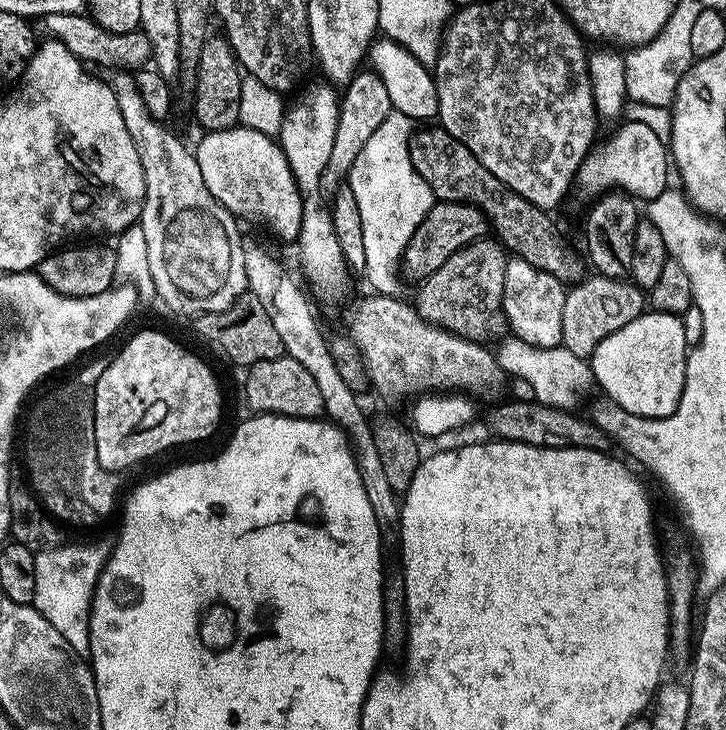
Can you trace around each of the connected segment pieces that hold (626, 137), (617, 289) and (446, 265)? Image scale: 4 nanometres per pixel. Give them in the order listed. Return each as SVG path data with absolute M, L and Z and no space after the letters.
M625 121L620 125L622 126L606 144L595 147L580 164L577 187L580 186L591 198L616 189L642 202L653 200L665 191L670 182L670 160L665 143L646 124Z
M599 274L589 275L578 284L571 285L566 291L566 306L562 306L562 346L570 350L570 354L578 354L585 358L591 358L595 347L604 338L607 338L616 330L621 330L628 322L632 322L646 311L646 292L631 279L615 280Z
M495 238L475 240L462 250L450 254L434 274L419 285L420 293L414 299L416 312L427 324L433 324L450 332L448 324L462 324L462 334L470 334L470 340L496 342L508 332L508 319L504 316L502 290L506 282L506 266L510 259L503 244Z

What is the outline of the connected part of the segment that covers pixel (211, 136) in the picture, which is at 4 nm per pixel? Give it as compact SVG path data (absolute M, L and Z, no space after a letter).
M243 126L204 132L201 137L194 144L198 170L202 170L202 182L206 182L206 190L214 194L216 201L241 221L261 224L280 240L299 241L304 195L296 185L290 162L286 162L279 143L273 137Z

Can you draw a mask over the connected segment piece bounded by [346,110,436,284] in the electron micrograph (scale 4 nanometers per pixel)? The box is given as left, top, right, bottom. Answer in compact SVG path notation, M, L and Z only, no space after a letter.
M392 110L381 126L374 130L366 146L362 146L348 173L346 188L357 203L362 222L362 243L365 247L362 272L372 280L389 280L394 284L400 279L402 254L407 250L410 238L414 238L414 230L418 230L436 203L433 191L422 174L418 174L410 158L415 130L415 121Z

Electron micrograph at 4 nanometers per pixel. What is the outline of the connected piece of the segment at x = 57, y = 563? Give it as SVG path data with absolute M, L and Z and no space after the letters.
M110 535L102 537L98 542L86 542L83 545L64 542L58 547L44 549L36 553L33 607L37 608L43 617L62 634L73 652L79 656L85 655L89 648L89 610L92 607L93 590L96 588L105 562L109 560L109 556L113 552L114 544L115 539Z

